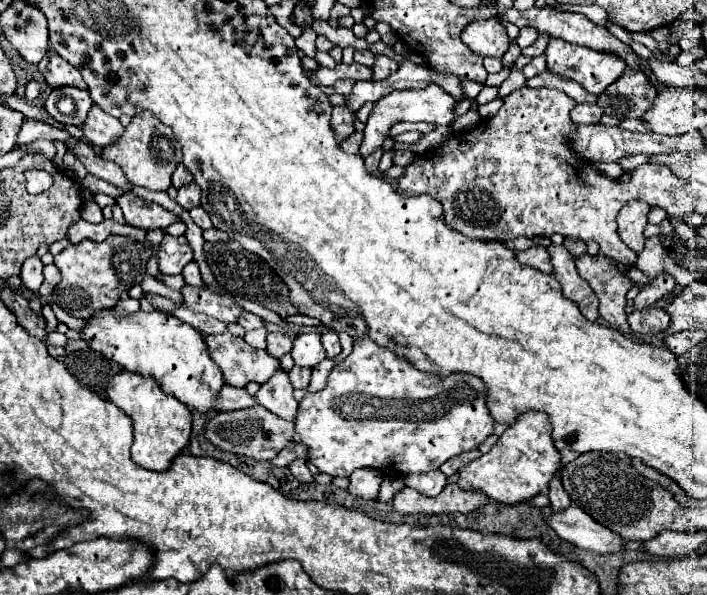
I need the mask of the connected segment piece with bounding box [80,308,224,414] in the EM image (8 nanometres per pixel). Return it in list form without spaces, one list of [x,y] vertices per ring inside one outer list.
[[[96,310],[96,314],[80,330],[80,336],[94,352],[114,360],[124,370],[140,372],[156,378],[166,394],[172,394],[188,408],[208,414],[224,386],[220,368],[210,360],[202,336],[186,322],[166,312],[134,312],[122,316],[110,310]]]

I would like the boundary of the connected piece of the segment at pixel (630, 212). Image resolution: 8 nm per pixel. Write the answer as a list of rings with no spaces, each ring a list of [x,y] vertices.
[[[632,200],[626,202],[624,208],[618,212],[618,236],[620,240],[630,246],[630,250],[634,250],[636,254],[644,248],[644,226],[648,224],[648,212],[650,206],[646,202],[640,200]]]

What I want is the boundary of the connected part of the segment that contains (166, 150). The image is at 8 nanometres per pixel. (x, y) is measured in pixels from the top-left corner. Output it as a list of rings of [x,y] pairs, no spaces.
[[[142,112],[132,118],[132,122],[126,126],[122,138],[116,144],[102,148],[102,158],[116,162],[130,184],[166,192],[172,184],[172,172],[182,162],[182,148],[168,126],[158,122],[158,118],[152,118],[150,112]]]

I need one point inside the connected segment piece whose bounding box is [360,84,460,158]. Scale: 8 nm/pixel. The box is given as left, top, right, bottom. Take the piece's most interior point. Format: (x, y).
(433, 104)

